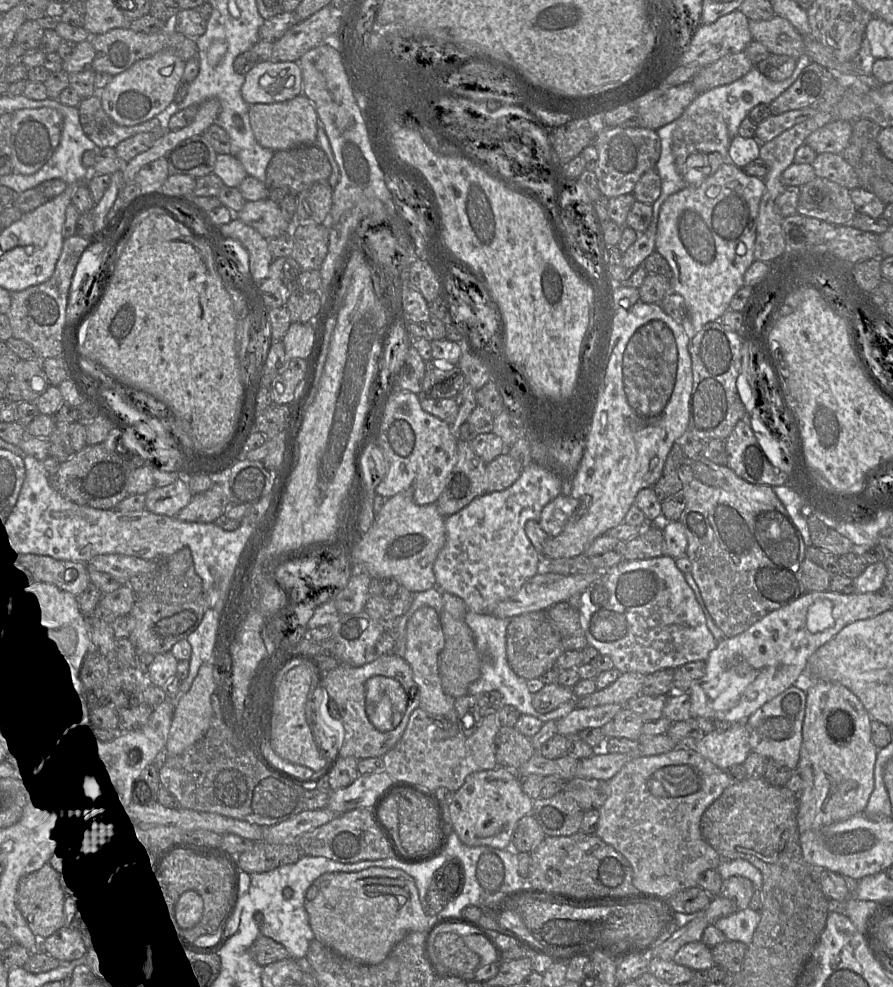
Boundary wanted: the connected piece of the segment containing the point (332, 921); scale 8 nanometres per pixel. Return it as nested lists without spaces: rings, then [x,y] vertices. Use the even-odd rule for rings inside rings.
[[[369,867],[351,873],[325,873],[308,888],[304,907],[316,940],[341,956],[374,965],[386,959],[407,934],[424,932],[435,918],[424,911],[414,879],[403,870],[395,868]]]

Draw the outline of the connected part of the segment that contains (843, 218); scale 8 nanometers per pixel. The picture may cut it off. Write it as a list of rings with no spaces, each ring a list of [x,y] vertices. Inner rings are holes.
[[[816,177],[800,187],[797,214],[843,226],[850,224],[857,210],[849,189]]]

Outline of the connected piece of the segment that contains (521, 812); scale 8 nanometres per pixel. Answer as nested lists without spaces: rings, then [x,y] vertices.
[[[497,766],[492,770],[474,772],[449,802],[452,829],[467,846],[511,848],[512,835],[518,821],[532,814],[533,800],[522,790],[515,771]]]

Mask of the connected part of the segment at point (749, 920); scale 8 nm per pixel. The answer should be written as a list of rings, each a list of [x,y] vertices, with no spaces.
[[[750,907],[716,920],[713,924],[720,929],[727,940],[749,945],[761,920],[761,914]]]

